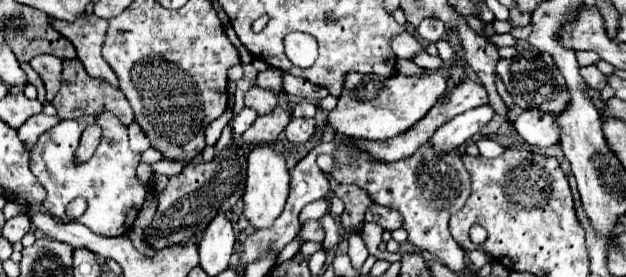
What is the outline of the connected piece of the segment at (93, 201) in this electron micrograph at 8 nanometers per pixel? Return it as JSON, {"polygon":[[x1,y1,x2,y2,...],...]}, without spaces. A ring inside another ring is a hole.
{"polygon":[[101,112,99,116,83,116,77,120,61,120,57,126,39,136,35,148,31,148,31,172,47,190,47,198,43,202,45,210,63,222,67,222,65,208,71,200,83,196,87,200,87,210,81,216,81,224,93,230,99,236,121,236,127,234,131,224,141,210,145,200,145,186,135,178,135,168,139,164,139,154,131,152,127,142,127,128,115,118,111,112],[99,124,103,130,101,144,95,150,93,158,85,164,75,162,75,150,79,146,81,134,87,126],[135,210,135,218,127,218,127,214]]}

